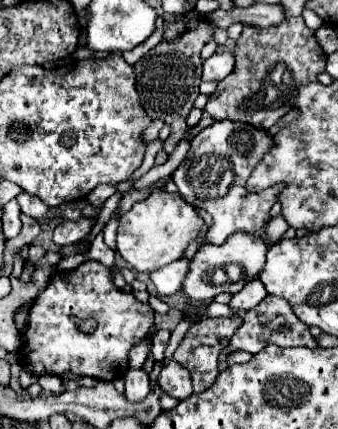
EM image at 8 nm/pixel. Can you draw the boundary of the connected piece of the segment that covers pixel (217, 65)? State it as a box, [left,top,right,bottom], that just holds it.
[202,52,234,80]

